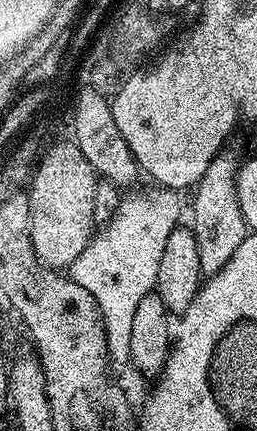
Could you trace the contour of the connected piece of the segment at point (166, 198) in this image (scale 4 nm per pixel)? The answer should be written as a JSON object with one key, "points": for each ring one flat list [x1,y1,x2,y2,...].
{"points":[[150,188,143,194,127,193,118,205,116,216,108,220,95,233,94,237,76,256,76,260,68,267,69,277,84,288,96,300,98,311,102,314,102,322,106,326,106,348,111,363,118,366,126,366,130,360,130,349,128,344,132,340,132,318,136,316,136,308,140,300,148,296,157,287,156,272,160,272,160,259,164,257,164,244,168,244,168,236,179,225,178,217,183,217,184,210,178,207,179,191,167,190,165,188]]}

